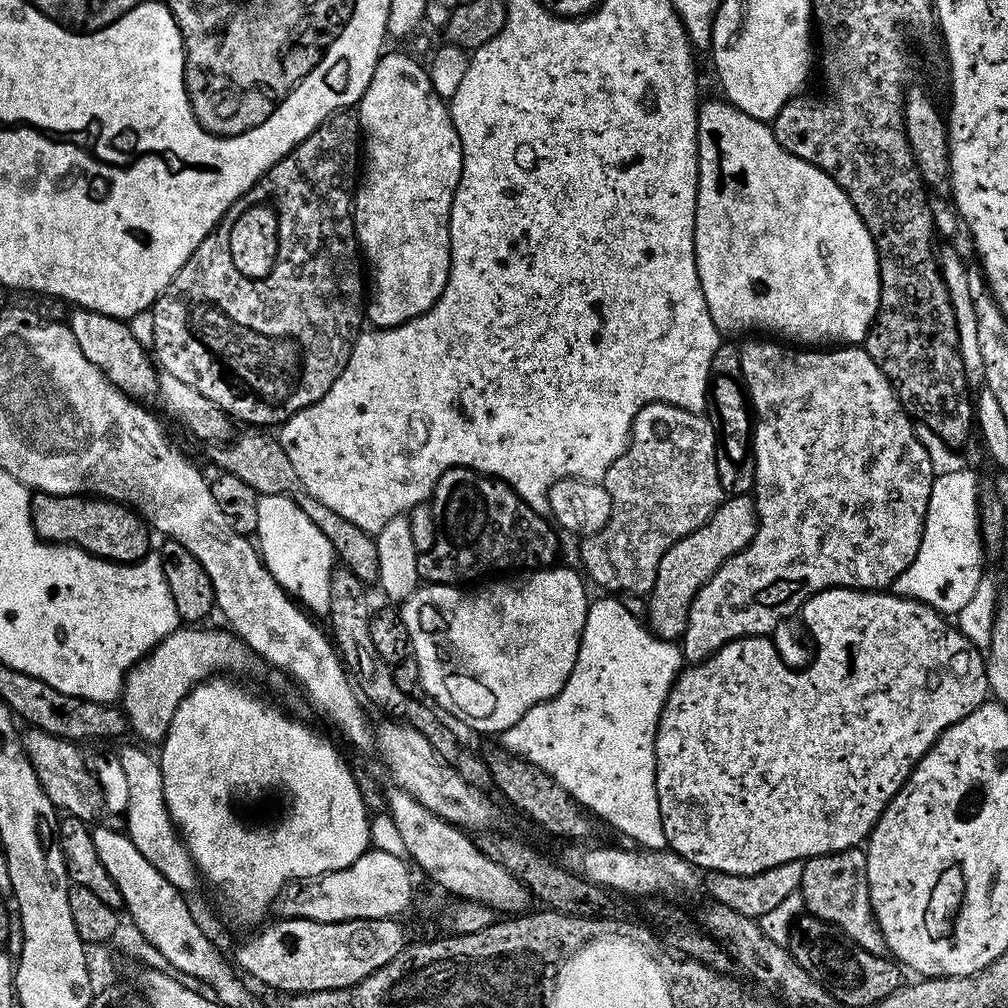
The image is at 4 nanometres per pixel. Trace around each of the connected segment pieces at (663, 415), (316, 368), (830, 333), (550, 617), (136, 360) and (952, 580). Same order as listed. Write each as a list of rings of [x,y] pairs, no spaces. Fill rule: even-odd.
[[[645,404],[634,418],[626,450],[614,458],[602,483],[612,503],[610,522],[606,522],[606,526],[593,536],[585,536],[579,541],[579,567],[583,575],[592,584],[594,582],[604,588],[600,590],[605,593],[647,597],[654,586],[654,578],[658,578],[658,562],[662,562],[662,554],[666,554],[674,542],[698,530],[698,526],[707,522],[710,514],[714,514],[721,500],[725,499],[718,482],[716,439],[712,423],[708,421],[707,415],[687,412],[673,404]]]
[[[341,110],[332,113],[306,137],[294,150],[290,150],[281,160],[273,166],[278,182],[278,198],[280,204],[276,204],[276,248],[274,258],[266,274],[262,276],[244,276],[240,268],[234,262],[232,256],[232,234],[226,238],[226,226],[222,228],[222,222],[216,223],[210,234],[198,242],[194,254],[186,258],[182,270],[174,274],[170,286],[156,299],[150,311],[154,318],[154,342],[151,351],[158,361],[159,367],[164,372],[174,374],[178,382],[186,382],[186,386],[194,386],[202,398],[208,398],[214,402],[223,412],[228,413],[233,421],[245,420],[248,426],[279,426],[285,420],[289,420],[294,414],[298,414],[304,408],[308,408],[314,402],[318,402],[338,382],[338,374],[346,366],[346,362],[352,353],[354,342],[359,338],[366,324],[366,268],[362,263],[362,253],[359,244],[356,243],[356,227],[352,221],[352,206],[354,193],[358,187],[358,169],[362,164],[362,133],[360,131],[360,117],[355,111]]]
[[[727,99],[708,100],[699,105],[696,113],[696,141],[698,142],[698,202],[694,214],[694,254],[698,266],[698,282],[702,282],[702,294],[706,298],[706,310],[714,318],[714,326],[722,334],[767,334],[784,342],[802,346],[856,346],[863,343],[872,329],[872,320],[880,305],[880,271],[876,247],[870,238],[870,230],[858,218],[858,210],[846,198],[846,194],[818,166],[790,154],[778,146],[771,127],[758,118],[750,118],[742,110],[728,103]]]
[[[560,567],[533,569],[515,575],[518,577],[512,580],[502,578],[474,591],[457,585],[427,583],[403,601],[400,613],[411,639],[410,650],[418,662],[425,695],[464,725],[478,732],[496,734],[516,725],[534,705],[557,696],[577,661],[590,603],[583,575],[577,569]]]
[[[73,307],[66,323],[71,333],[74,334],[74,342],[90,358],[90,362],[107,378],[117,390],[136,402],[144,402],[147,396],[155,397],[158,392],[158,368],[150,355],[149,349],[134,338],[131,327],[123,320],[116,317],[104,315],[101,312],[90,312],[88,308]]]
[[[965,466],[933,479],[918,554],[914,554],[914,562],[898,574],[891,587],[895,595],[922,602],[941,614],[960,612],[962,606],[970,602],[974,590],[978,590],[978,582],[985,571],[986,549],[980,539],[982,481],[970,468]]]

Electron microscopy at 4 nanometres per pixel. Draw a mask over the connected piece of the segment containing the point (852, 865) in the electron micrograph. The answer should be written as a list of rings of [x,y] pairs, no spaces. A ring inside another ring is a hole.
[[[863,847],[847,848],[811,856],[804,861],[800,894],[804,899],[803,911],[810,916],[830,922],[845,932],[858,946],[875,956],[885,955],[884,935],[874,923],[870,906],[870,890],[866,874],[867,851]]]

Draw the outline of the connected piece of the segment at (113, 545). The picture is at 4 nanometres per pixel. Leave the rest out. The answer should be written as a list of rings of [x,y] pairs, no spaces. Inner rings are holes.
[[[36,492],[32,496],[32,525],[36,535],[50,544],[70,544],[113,564],[135,564],[149,555],[150,529],[127,504],[87,494],[59,496]]]

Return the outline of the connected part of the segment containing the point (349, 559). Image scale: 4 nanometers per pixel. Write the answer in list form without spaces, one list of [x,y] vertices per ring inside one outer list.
[[[264,430],[244,431],[248,432],[242,433],[241,436],[239,433],[227,442],[209,447],[212,449],[209,450],[208,456],[220,467],[219,471],[234,474],[234,478],[242,478],[242,482],[246,482],[246,486],[250,486],[260,496],[285,496],[293,500],[302,510],[302,514],[306,514],[306,518],[310,518],[310,522],[314,522],[314,526],[318,526],[318,530],[322,530],[322,534],[330,538],[339,563],[349,568],[365,585],[375,585],[378,580],[378,550],[373,533],[363,532],[352,522],[346,522],[346,518],[334,514],[330,506],[322,506],[322,502],[318,502],[318,498],[314,498],[314,494],[310,494],[306,486],[302,486],[302,478],[298,478],[290,458],[286,458],[286,450],[282,450],[275,435],[267,436],[264,433],[267,431]]]

